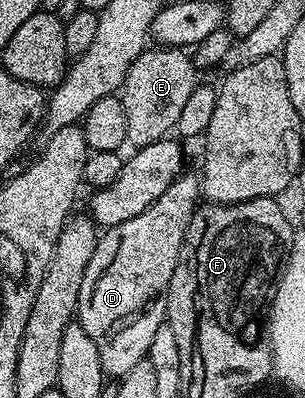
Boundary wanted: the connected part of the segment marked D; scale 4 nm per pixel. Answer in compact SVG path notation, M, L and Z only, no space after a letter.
M185 171L174 179L171 187L163 191L163 195L159 195L159 199L155 199L155 203L147 207L147 211L143 211L143 215L127 219L127 223L110 225L98 236L97 246L91 255L91 263L87 263L87 271L79 288L75 321L95 341L103 371L110 378L119 379L127 375L127 371L131 371L135 363L146 360L151 339L155 339L155 331L159 331L159 327L166 324L165 300L169 294L169 280L175 271L185 232L198 204L198 174Z

